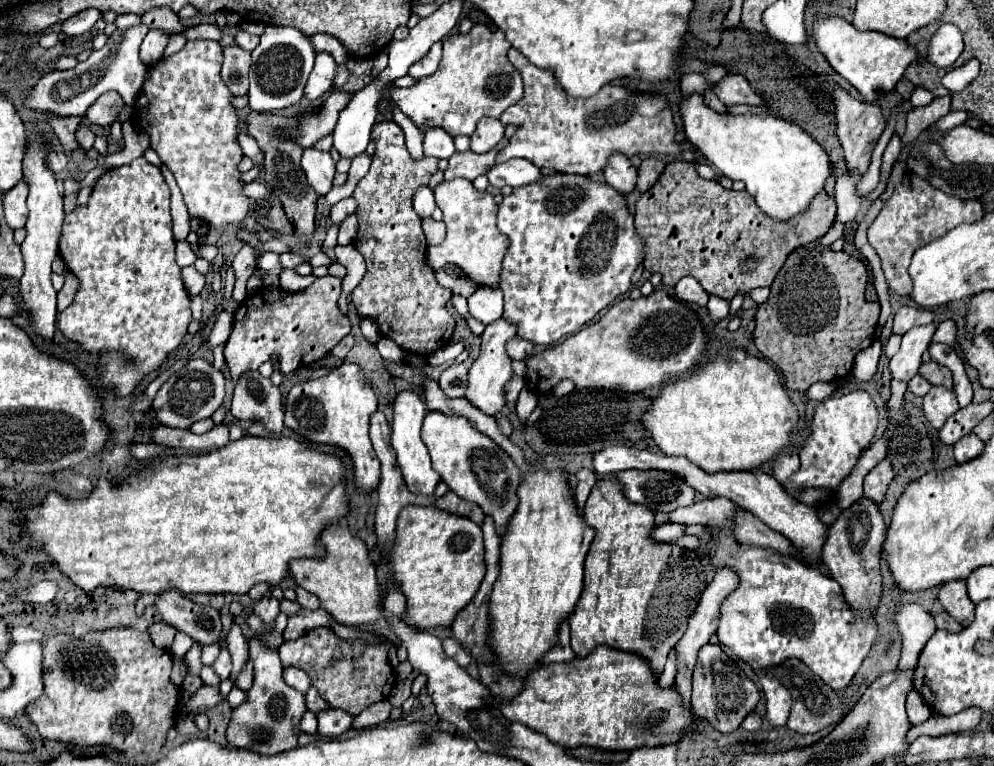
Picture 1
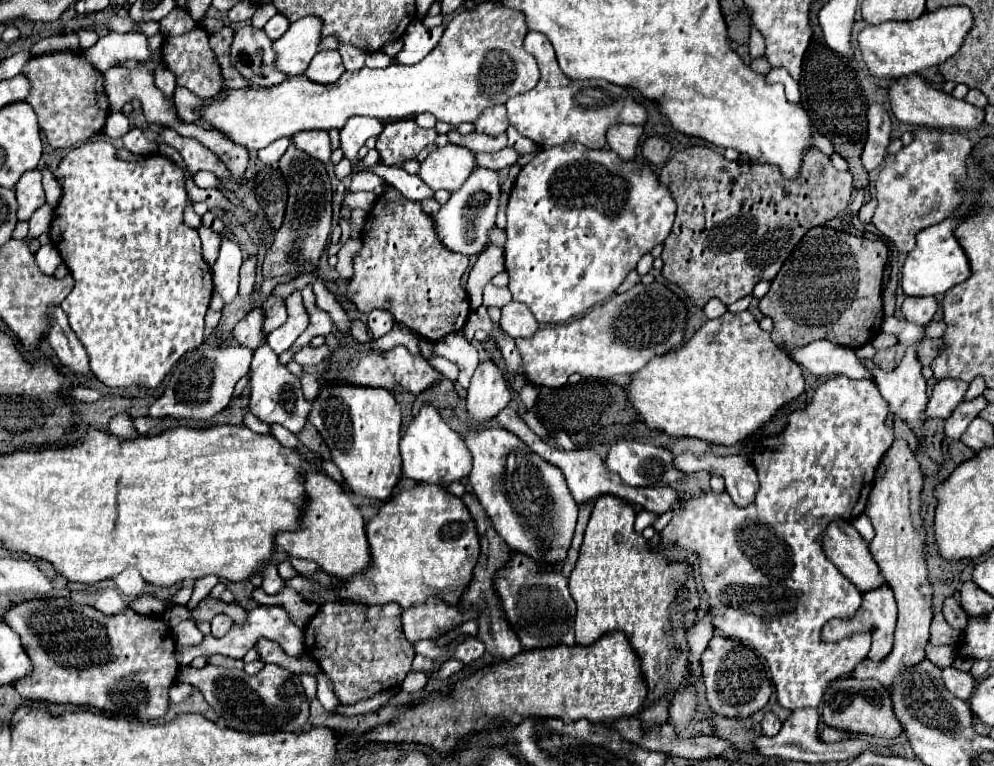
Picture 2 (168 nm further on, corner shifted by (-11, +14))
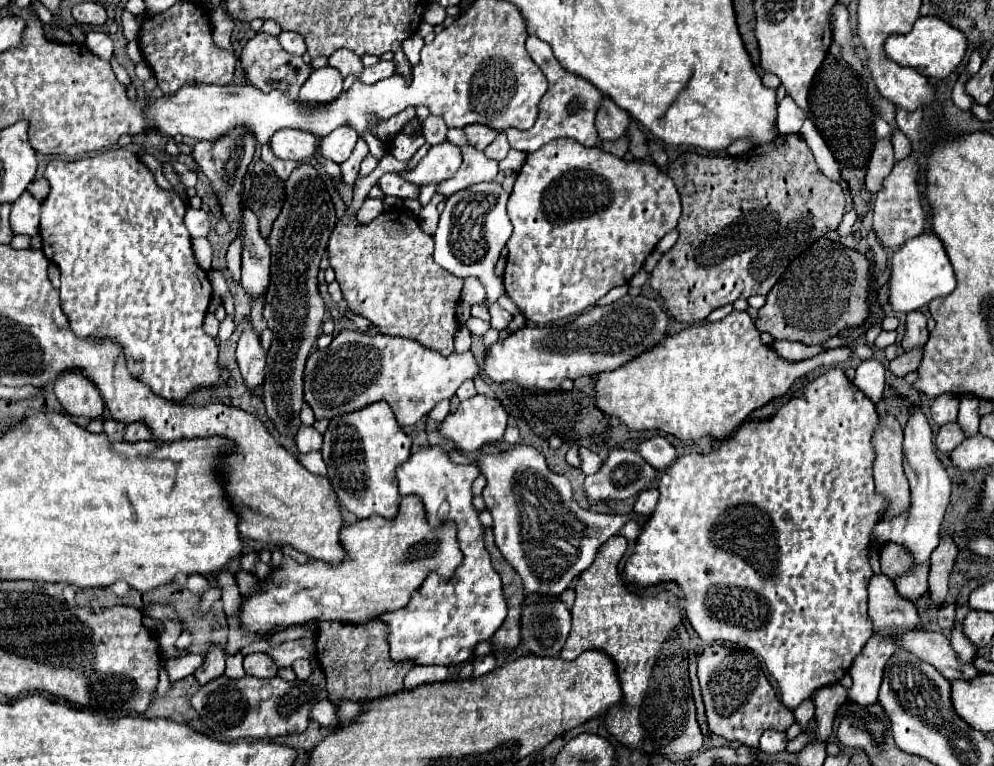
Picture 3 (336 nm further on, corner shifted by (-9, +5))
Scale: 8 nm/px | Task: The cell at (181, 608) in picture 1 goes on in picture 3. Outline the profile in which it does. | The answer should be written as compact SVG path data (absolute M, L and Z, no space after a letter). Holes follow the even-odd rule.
M210 645L210 649L204 655L204 663L194 673L196 681L200 685L206 685L208 681L220 677L224 673L224 663L226 663L226 653L222 645Z

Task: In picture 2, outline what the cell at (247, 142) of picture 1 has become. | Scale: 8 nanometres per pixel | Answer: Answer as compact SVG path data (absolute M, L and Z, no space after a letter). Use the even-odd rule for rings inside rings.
M266 146L266 148L262 148L262 150L258 152L258 158L260 158L264 164L276 164L276 162L284 156L286 148L288 148L288 146Z

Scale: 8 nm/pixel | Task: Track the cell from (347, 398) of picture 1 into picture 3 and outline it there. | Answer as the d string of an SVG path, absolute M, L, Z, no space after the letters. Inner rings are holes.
M378 401L358 411L330 419L320 453L340 503L358 519L372 515L392 519L400 503L396 465L400 465L410 455L410 445L410 437L402 431L386 401Z

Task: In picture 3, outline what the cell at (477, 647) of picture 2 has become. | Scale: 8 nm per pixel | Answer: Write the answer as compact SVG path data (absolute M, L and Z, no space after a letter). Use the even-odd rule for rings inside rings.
M482 655L482 657L474 657L472 659L472 667L474 667L474 677L480 677L488 671L494 669L494 655Z

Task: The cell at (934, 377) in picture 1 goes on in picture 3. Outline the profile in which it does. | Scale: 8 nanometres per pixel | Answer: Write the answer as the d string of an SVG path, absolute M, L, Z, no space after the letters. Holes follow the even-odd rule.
M912 349L908 353L902 353L900 357L896 357L894 361L890 361L890 371L894 375L900 375L904 377L906 373L912 373L912 371L918 371L918 365L922 361L922 355L924 351L922 349Z

